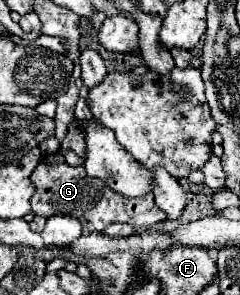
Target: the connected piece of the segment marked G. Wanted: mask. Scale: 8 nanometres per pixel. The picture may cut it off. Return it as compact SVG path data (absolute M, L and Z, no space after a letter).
M73 120L69 124L67 136L63 138L59 152L51 154L49 162L41 162L31 174L31 180L37 186L37 192L33 194L31 210L37 216L43 216L43 218L49 218L49 216L75 216L75 218L79 218L79 222L83 226L83 234L101 232L103 228L107 228L113 222L131 224L135 228L143 228L143 226L149 228L157 222L167 220L163 210L157 208L157 204L153 200L153 192L149 192L145 196L137 196L137 198L125 198L125 196L117 194L115 190L111 190L109 186L105 186L105 182L87 176L83 166L65 164L63 154L67 150L73 150L81 158L85 156L85 132L81 130L79 120Z

